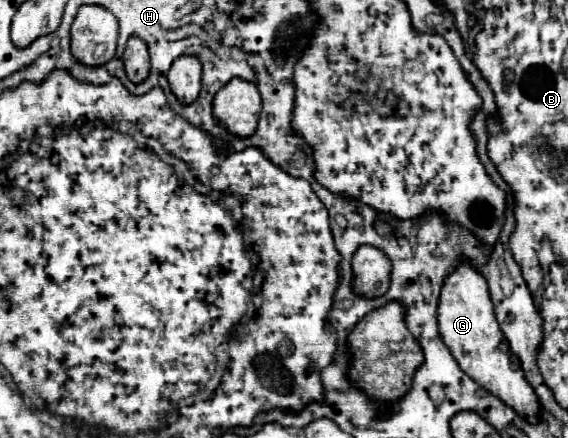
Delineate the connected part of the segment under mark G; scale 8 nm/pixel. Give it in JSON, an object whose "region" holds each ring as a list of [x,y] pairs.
{"region":[[[468,260],[458,264],[454,272],[444,278],[438,300],[438,326],[444,344],[450,348],[460,368],[474,382],[498,396],[530,422],[536,422],[540,418],[540,402],[532,386],[526,382],[524,372],[512,366],[512,352],[496,322],[494,306],[488,294],[488,282]]]}

